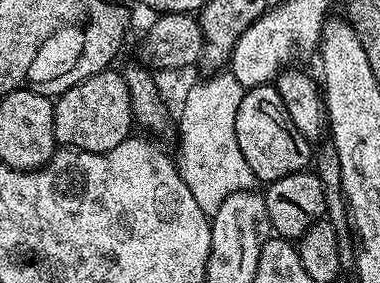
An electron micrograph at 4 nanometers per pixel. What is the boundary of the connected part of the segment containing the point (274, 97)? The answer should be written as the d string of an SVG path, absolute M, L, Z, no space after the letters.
M277 86L249 88L240 101L240 109L236 109L236 141L240 141L240 153L244 153L244 161L248 161L248 169L252 169L255 180L269 185L280 177L288 177L297 171L305 171L311 166L311 140L305 139L292 125L292 117L288 117L288 109L284 109L284 101L280 101Z

